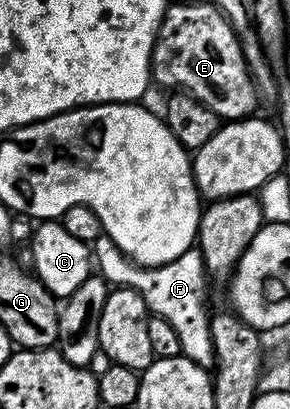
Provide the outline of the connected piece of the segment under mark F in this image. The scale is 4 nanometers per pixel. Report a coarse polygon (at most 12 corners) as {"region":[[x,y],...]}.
{"region":[[102,233],[96,274],[138,291],[179,333],[181,354],[214,366],[200,250],[139,267]]}

